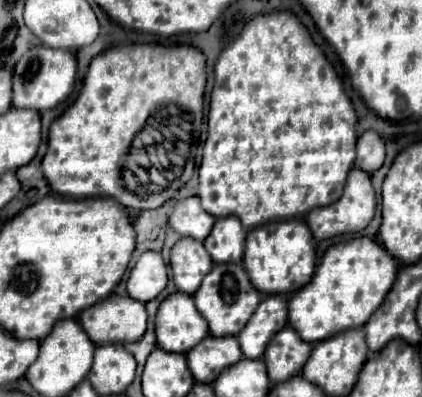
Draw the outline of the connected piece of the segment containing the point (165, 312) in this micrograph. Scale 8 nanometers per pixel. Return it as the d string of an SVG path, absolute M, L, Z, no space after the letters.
M168 295L156 313L156 337L164 351L186 353L208 335L208 323L196 311L190 295Z

